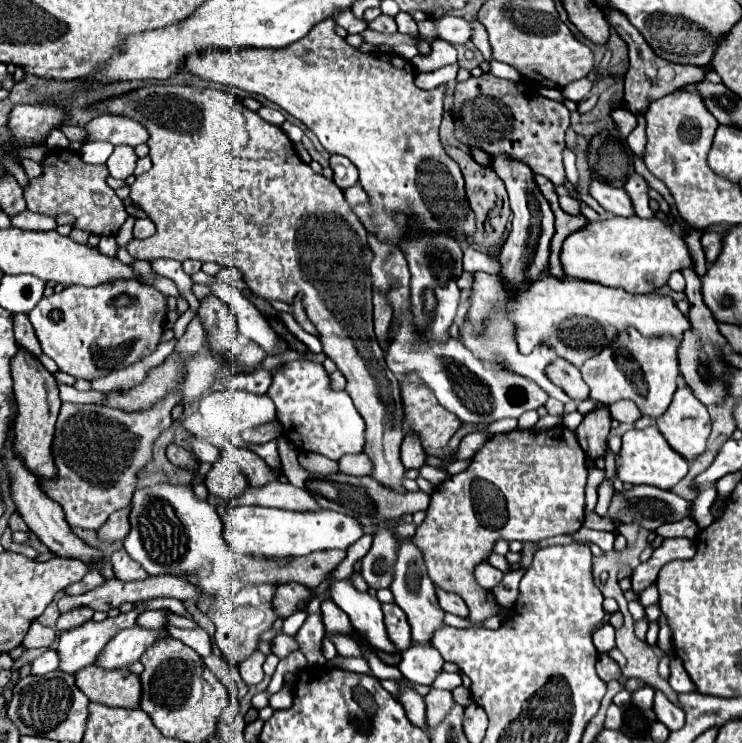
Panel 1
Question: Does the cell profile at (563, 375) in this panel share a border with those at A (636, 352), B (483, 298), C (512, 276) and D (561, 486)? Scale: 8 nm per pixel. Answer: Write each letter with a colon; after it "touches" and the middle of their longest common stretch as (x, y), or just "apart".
A: touches (584, 381)
B: touches (568, 361)
C: apart
D: apart

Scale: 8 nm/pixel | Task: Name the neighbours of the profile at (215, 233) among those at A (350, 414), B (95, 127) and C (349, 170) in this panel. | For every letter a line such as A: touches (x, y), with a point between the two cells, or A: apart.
A: touches (359, 415)
B: touches (133, 119)
C: touches (337, 185)

